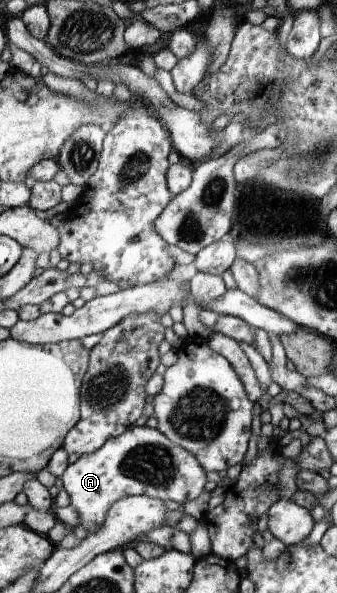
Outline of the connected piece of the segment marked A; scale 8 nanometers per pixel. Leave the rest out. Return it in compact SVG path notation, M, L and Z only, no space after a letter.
M147 425L133 427L125 431L119 437L108 439L99 450L92 454L82 455L75 463L69 464L62 475L63 487L69 494L71 506L79 515L77 526L86 531L100 528L107 517L107 511L113 503L129 496L146 495L163 501L171 500L184 504L193 501L201 495L207 479L205 469L200 461L183 447L173 443L171 439L159 431Z

